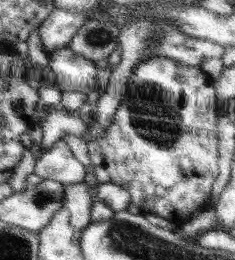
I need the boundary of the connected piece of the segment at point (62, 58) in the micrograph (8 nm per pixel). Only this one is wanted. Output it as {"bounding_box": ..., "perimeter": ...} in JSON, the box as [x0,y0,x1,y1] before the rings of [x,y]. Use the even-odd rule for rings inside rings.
{"bounding_box":[49,47,97,92],"perimeter":[[[68,47],[49,54],[49,68],[55,72],[56,87],[64,91],[91,92],[97,83],[97,65],[71,51]]]}

